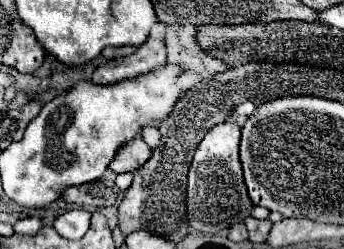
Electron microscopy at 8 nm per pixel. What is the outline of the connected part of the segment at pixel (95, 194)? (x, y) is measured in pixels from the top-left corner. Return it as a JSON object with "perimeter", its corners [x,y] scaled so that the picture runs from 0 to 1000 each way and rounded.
{"perimeter":[[[282,719],[247,743],[201,751],[189,775],[177,775],[177,807],[212,815],[212,823],[305,831],[305,823],[328,823],[340,807],[340,783],[346,783],[346,759],[334,751],[328,727]]]}

